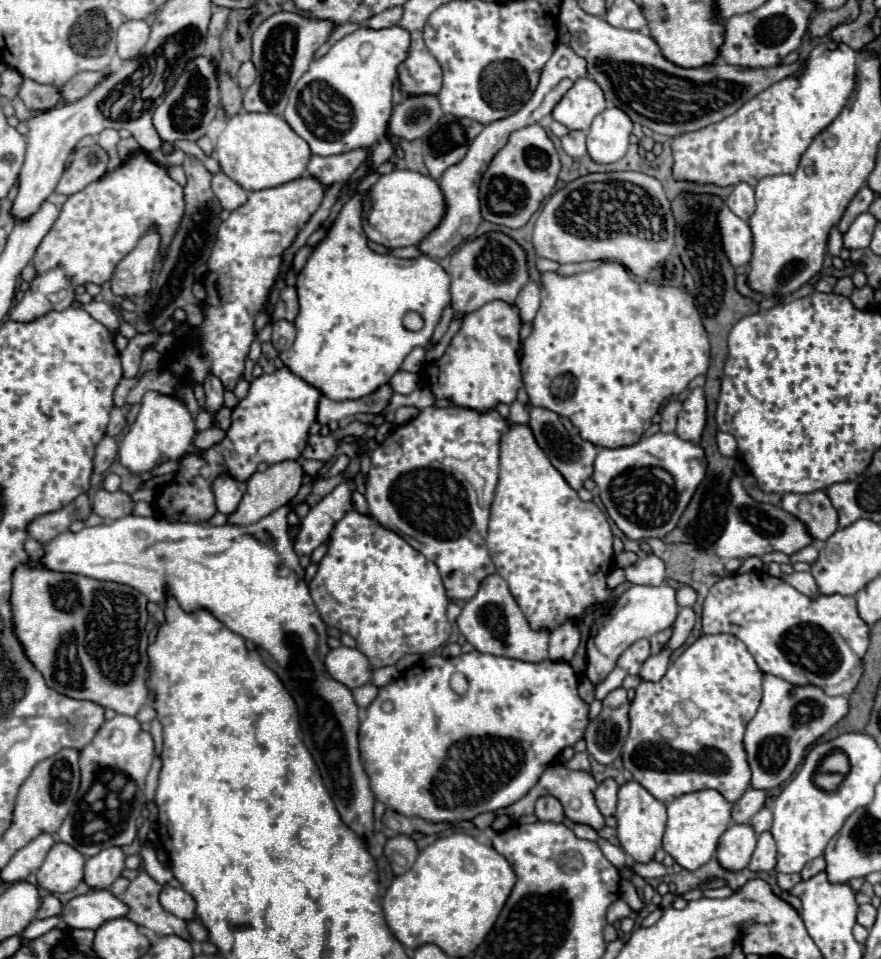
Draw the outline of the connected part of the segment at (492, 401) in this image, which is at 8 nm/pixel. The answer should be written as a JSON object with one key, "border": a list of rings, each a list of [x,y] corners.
{"border":[[[492,300],[492,302],[484,304],[482,308],[478,308],[476,312],[466,314],[462,328],[452,338],[444,356],[424,368],[424,382],[422,384],[428,386],[436,398],[446,398],[452,404],[462,406],[462,408],[492,410],[498,404],[512,404],[516,400],[518,390],[524,386],[522,372],[520,372],[520,360],[518,360],[520,328],[522,328],[522,318],[520,318],[518,306],[502,302],[502,300]]]}

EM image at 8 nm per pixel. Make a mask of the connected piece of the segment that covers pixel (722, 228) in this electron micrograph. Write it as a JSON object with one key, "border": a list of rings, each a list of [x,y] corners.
{"border":[[[726,206],[718,212],[718,232],[722,238],[724,254],[728,256],[732,266],[746,266],[752,256],[752,234],[750,226],[732,214]]]}

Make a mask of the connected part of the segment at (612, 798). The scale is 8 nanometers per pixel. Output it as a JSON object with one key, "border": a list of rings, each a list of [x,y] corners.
{"border":[[[604,780],[598,784],[594,798],[598,804],[598,810],[608,818],[616,814],[616,794],[618,794],[618,784],[614,780]]]}

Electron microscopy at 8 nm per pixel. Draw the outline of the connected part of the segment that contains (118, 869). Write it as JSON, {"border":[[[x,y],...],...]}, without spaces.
{"border":[[[106,848],[96,856],[86,860],[84,882],[90,890],[106,890],[124,870],[124,852],[122,848]]]}

